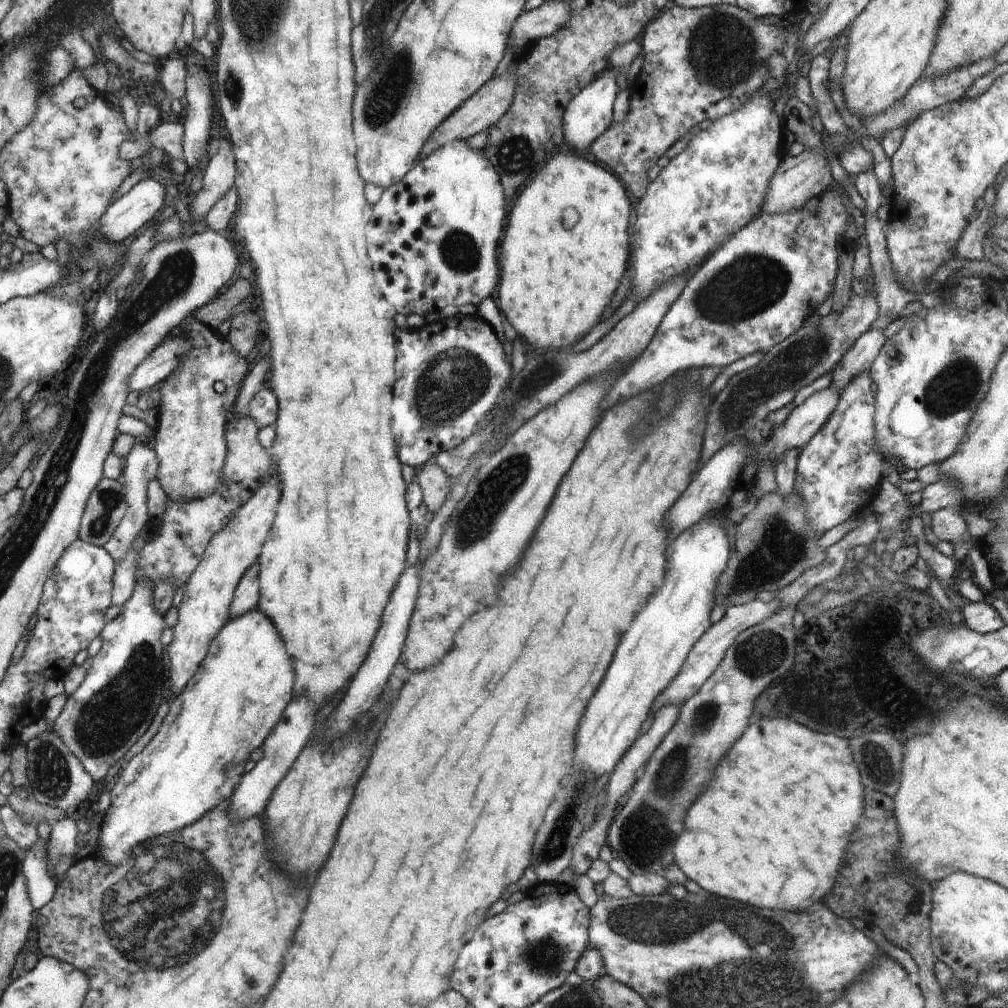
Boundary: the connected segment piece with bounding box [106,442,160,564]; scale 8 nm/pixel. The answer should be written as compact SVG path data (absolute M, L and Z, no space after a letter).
M143 442L137 444L126 457L126 468L122 476L122 482L126 486L126 494L130 510L126 514L126 518L122 520L122 524L117 528L116 534L108 541L106 548L115 557L118 564L124 562L128 558L130 548L134 546L138 534L142 534L144 526L153 520L148 512L148 486L150 482L157 479L160 470L160 457L156 452L154 445Z

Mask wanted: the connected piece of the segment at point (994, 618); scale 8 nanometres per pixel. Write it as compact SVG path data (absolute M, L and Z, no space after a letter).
M989 600L966 605L960 617L965 619L968 628L984 634L996 632L1005 625L1000 613Z

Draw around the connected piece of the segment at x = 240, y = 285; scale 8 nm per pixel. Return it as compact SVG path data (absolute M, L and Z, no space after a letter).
M239 276L235 282L227 292L221 292L216 300L196 312L197 317L204 324L218 330L228 318L233 318L234 310L245 299L245 296L248 298L255 296L256 289L252 279L246 280Z

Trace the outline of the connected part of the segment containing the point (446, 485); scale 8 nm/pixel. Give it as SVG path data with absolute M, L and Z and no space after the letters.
M434 461L426 463L415 472L414 482L422 488L423 503L432 513L444 506L444 500L448 498L453 483Z

